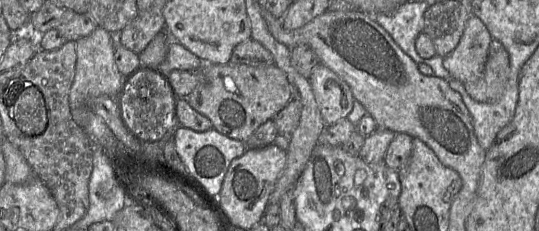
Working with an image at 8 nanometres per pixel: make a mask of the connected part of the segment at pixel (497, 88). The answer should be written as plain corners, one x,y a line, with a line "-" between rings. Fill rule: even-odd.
492,39
483,73
476,81
464,84
471,98
481,103
497,101
506,87
509,75
509,54
501,42

